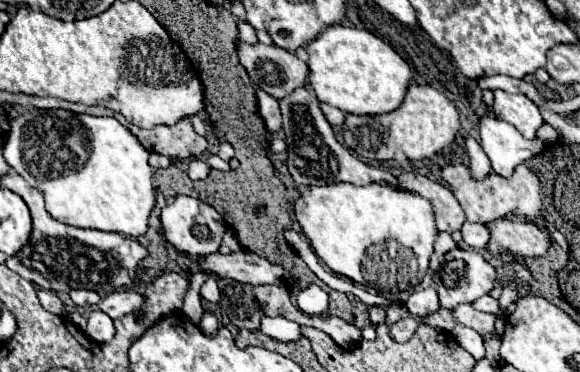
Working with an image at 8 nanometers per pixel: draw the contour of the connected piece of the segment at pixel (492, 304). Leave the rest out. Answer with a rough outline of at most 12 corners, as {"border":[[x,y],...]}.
{"border":[[489,295],[473,301],[479,311],[489,311],[499,317],[505,313],[499,311],[497,299]]}

